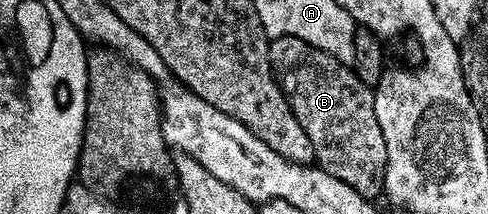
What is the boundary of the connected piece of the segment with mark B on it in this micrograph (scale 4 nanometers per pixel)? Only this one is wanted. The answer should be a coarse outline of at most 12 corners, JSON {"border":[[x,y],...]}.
{"border":[[297,37],[269,64],[316,164],[385,192],[373,89]]}

